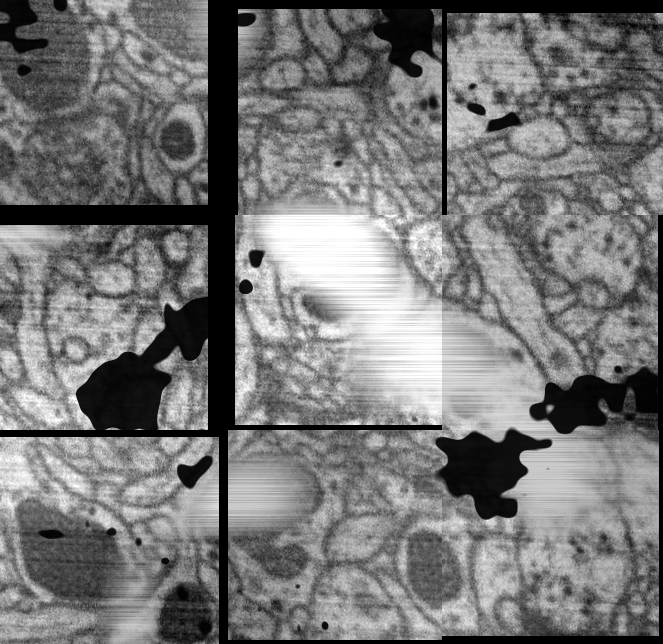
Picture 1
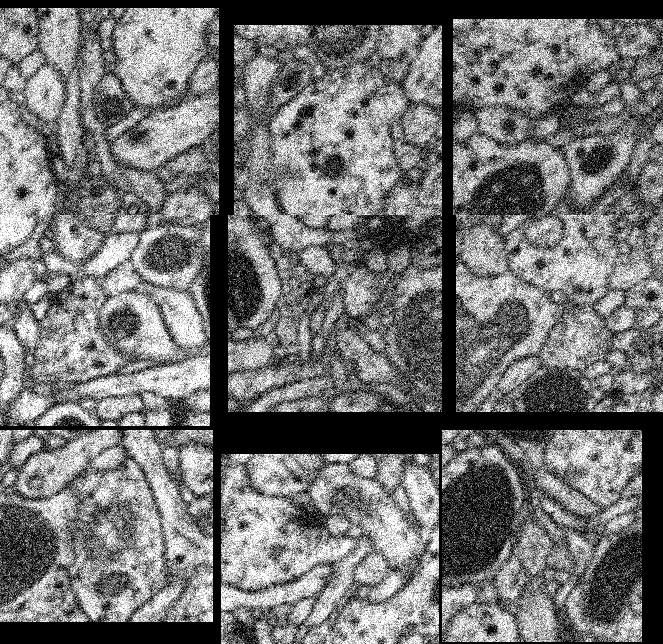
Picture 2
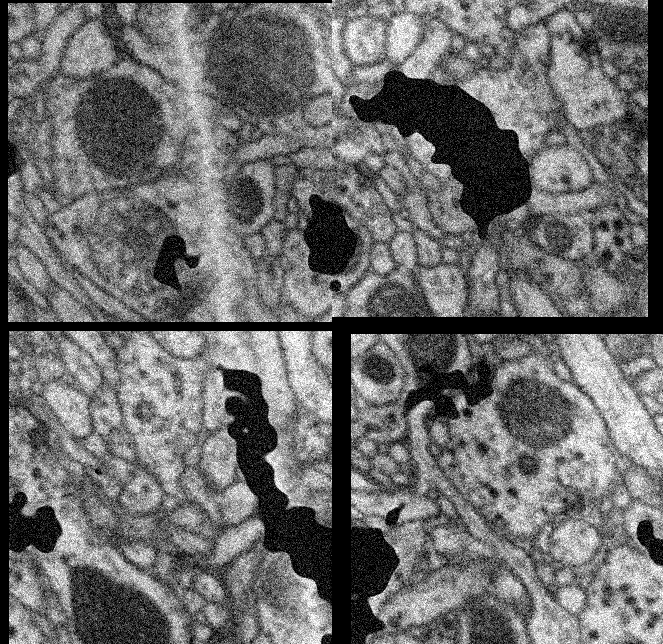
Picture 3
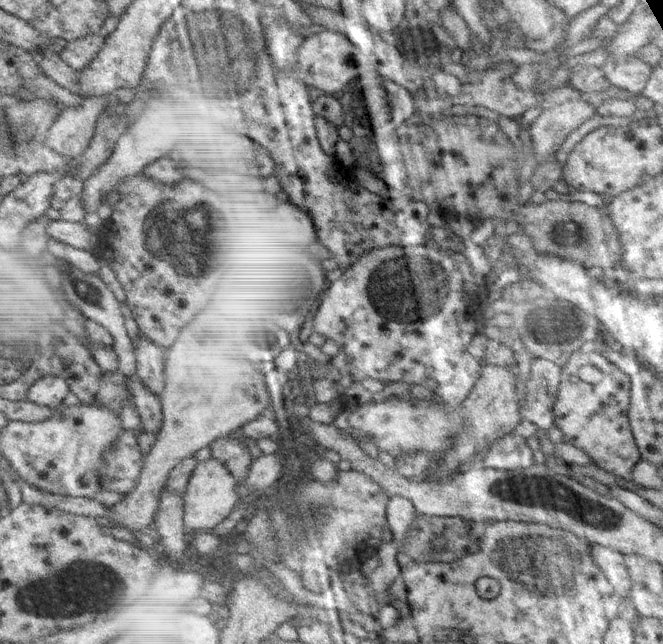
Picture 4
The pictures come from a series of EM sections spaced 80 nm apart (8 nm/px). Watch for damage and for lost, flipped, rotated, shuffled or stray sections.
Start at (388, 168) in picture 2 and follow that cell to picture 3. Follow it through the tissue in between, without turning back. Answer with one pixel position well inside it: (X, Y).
(531, 445)

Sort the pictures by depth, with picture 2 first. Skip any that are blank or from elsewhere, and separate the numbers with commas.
2, 1, 3, 4

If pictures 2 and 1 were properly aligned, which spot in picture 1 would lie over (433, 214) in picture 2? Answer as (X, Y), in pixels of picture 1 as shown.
(431, 492)

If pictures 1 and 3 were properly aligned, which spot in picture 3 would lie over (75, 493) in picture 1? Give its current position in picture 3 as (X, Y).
(134, 558)

